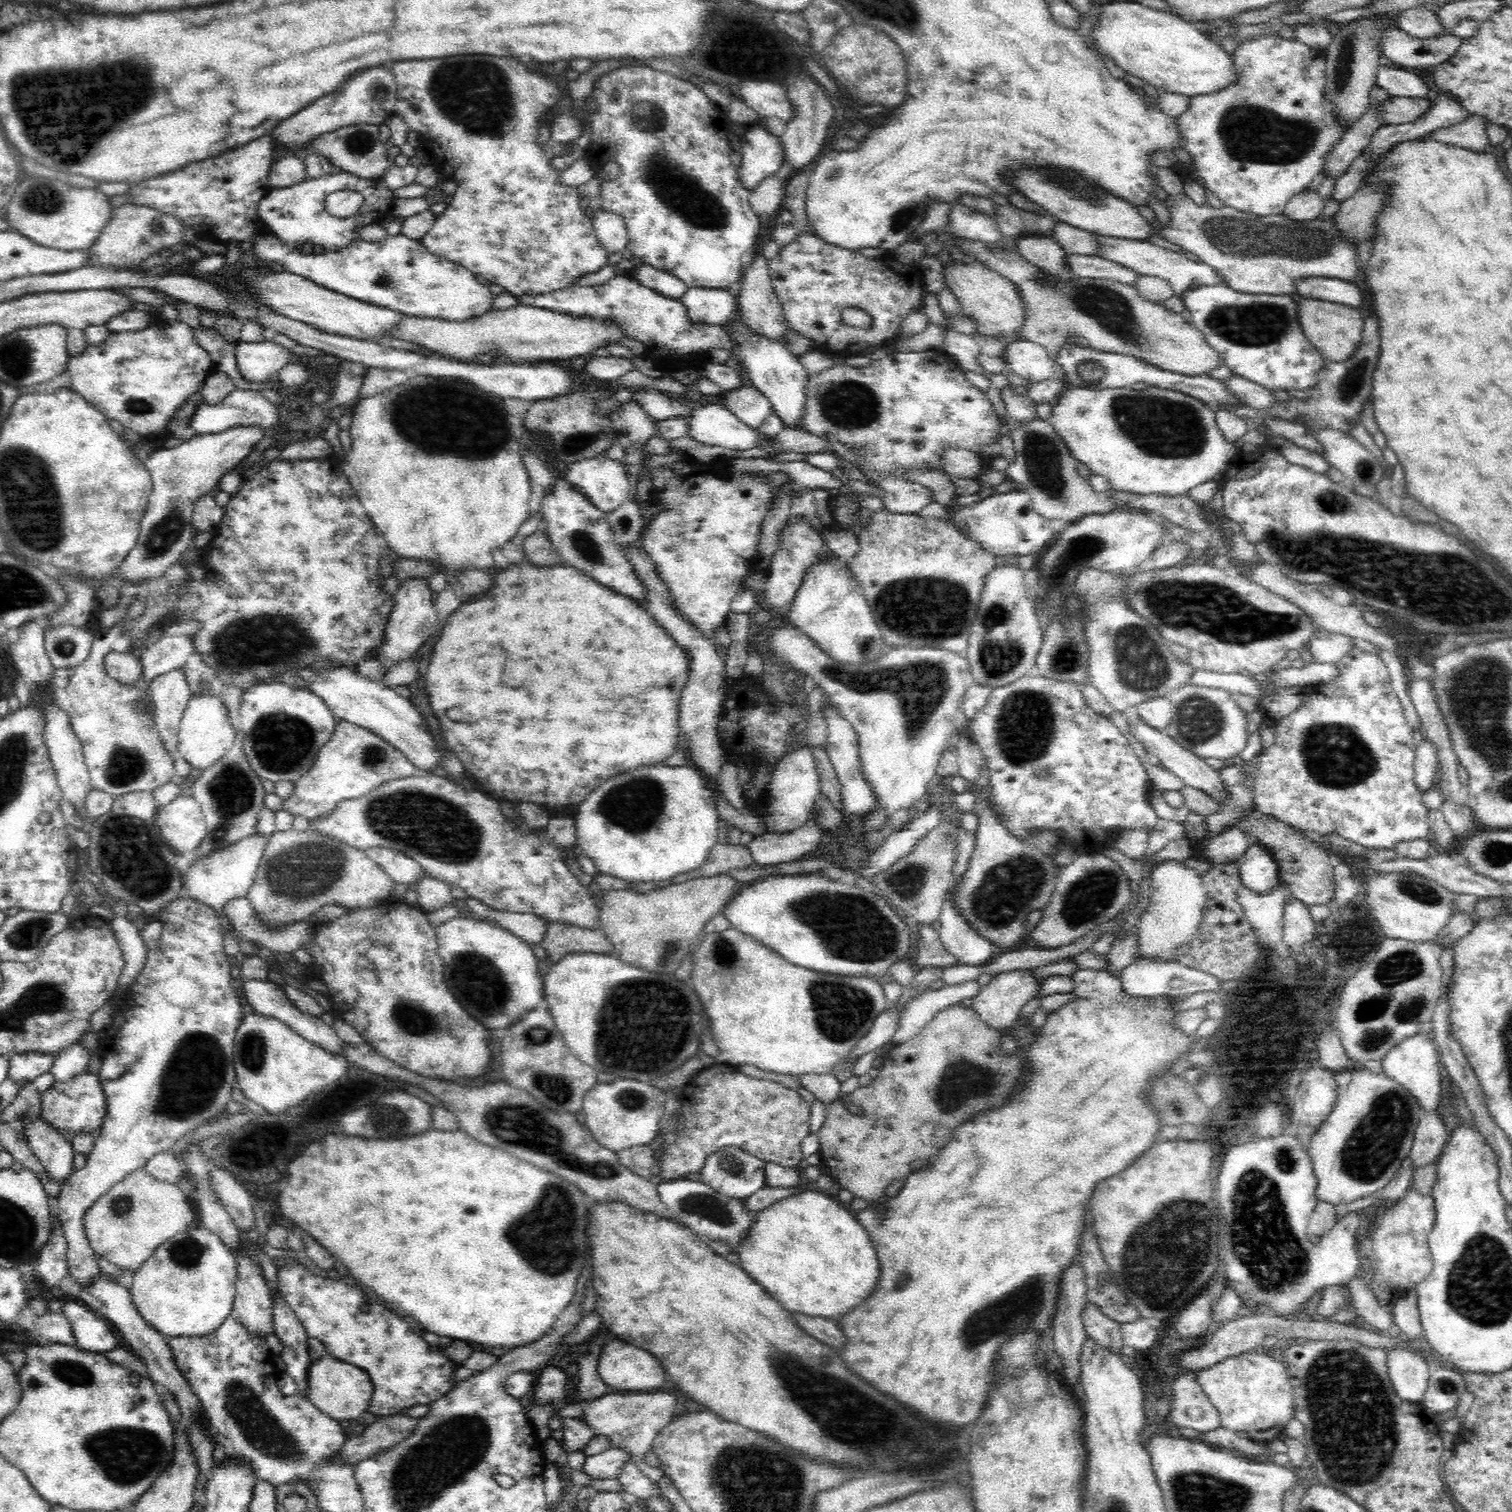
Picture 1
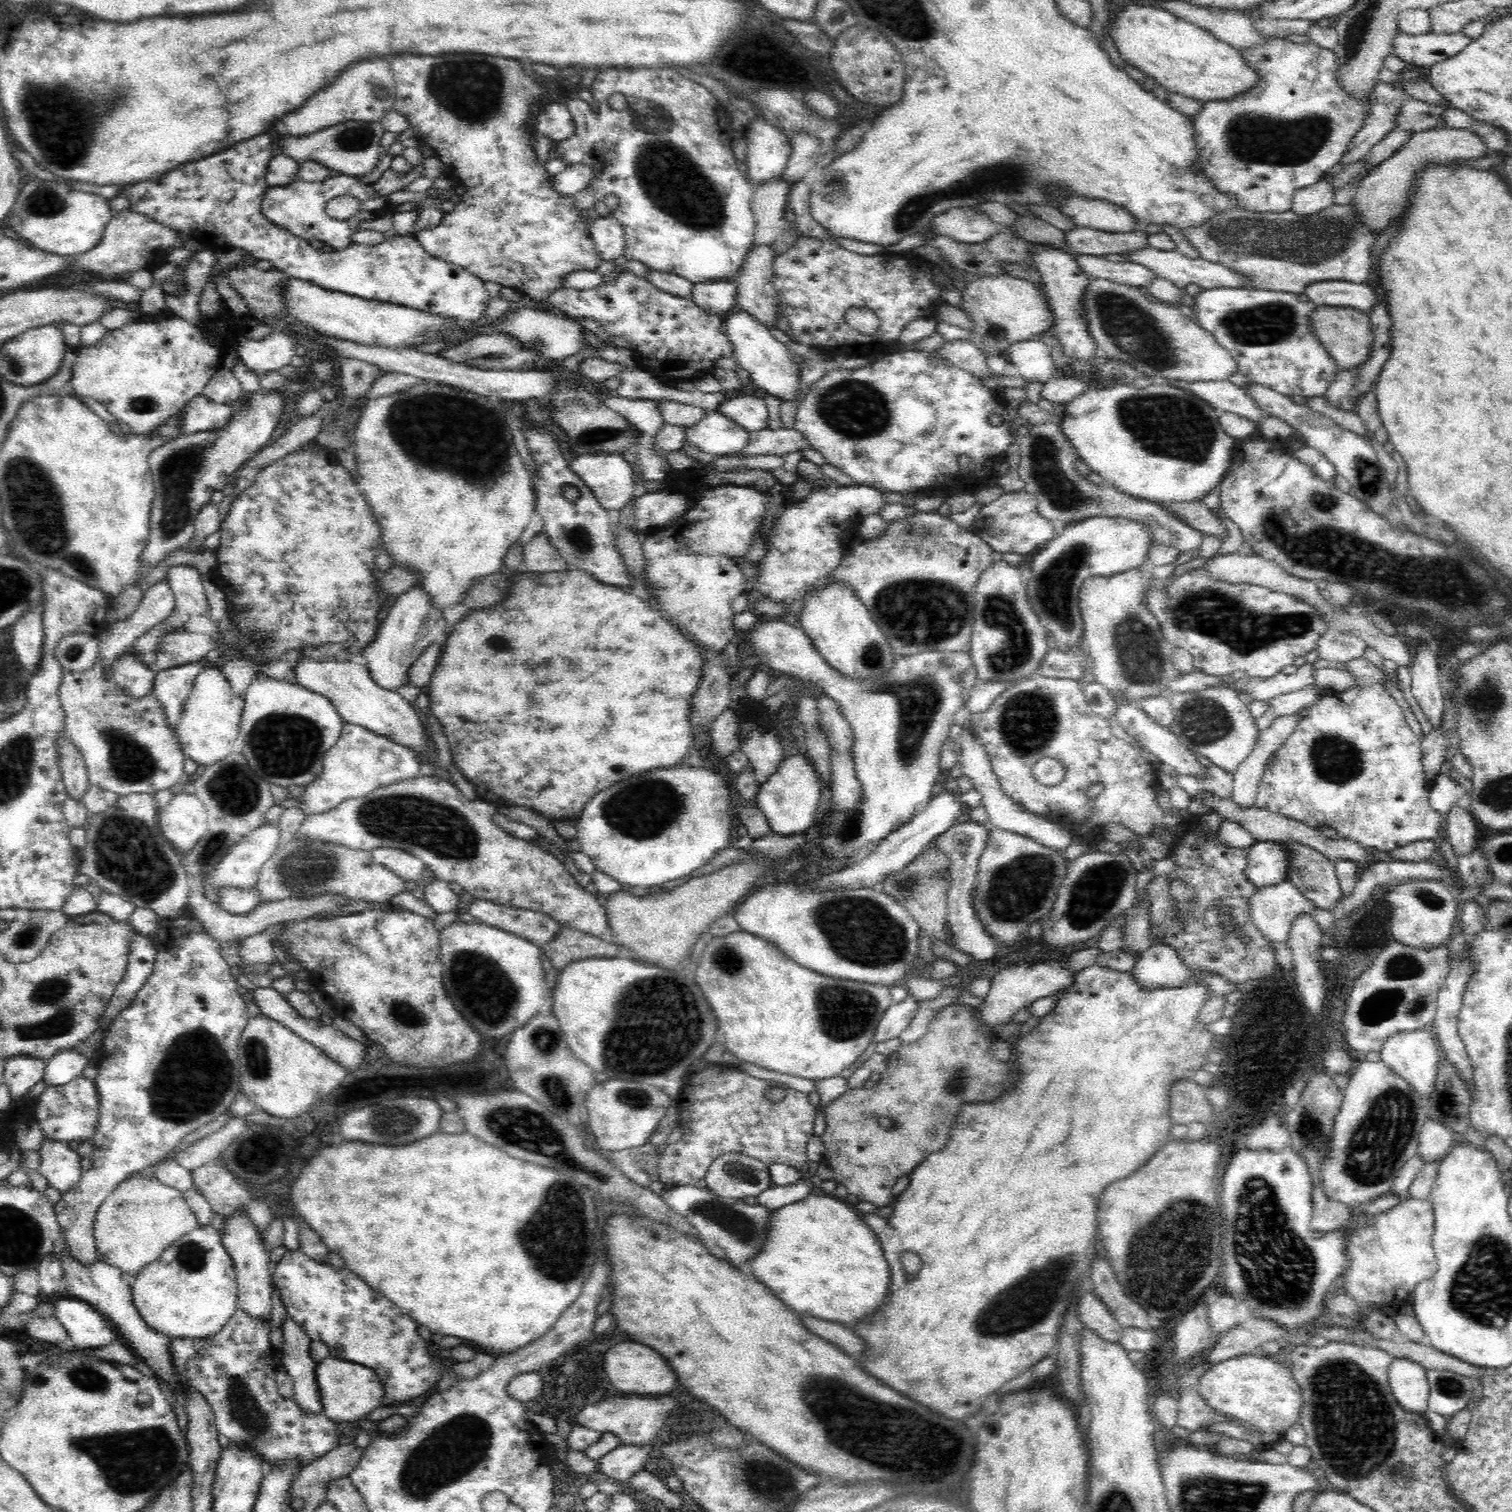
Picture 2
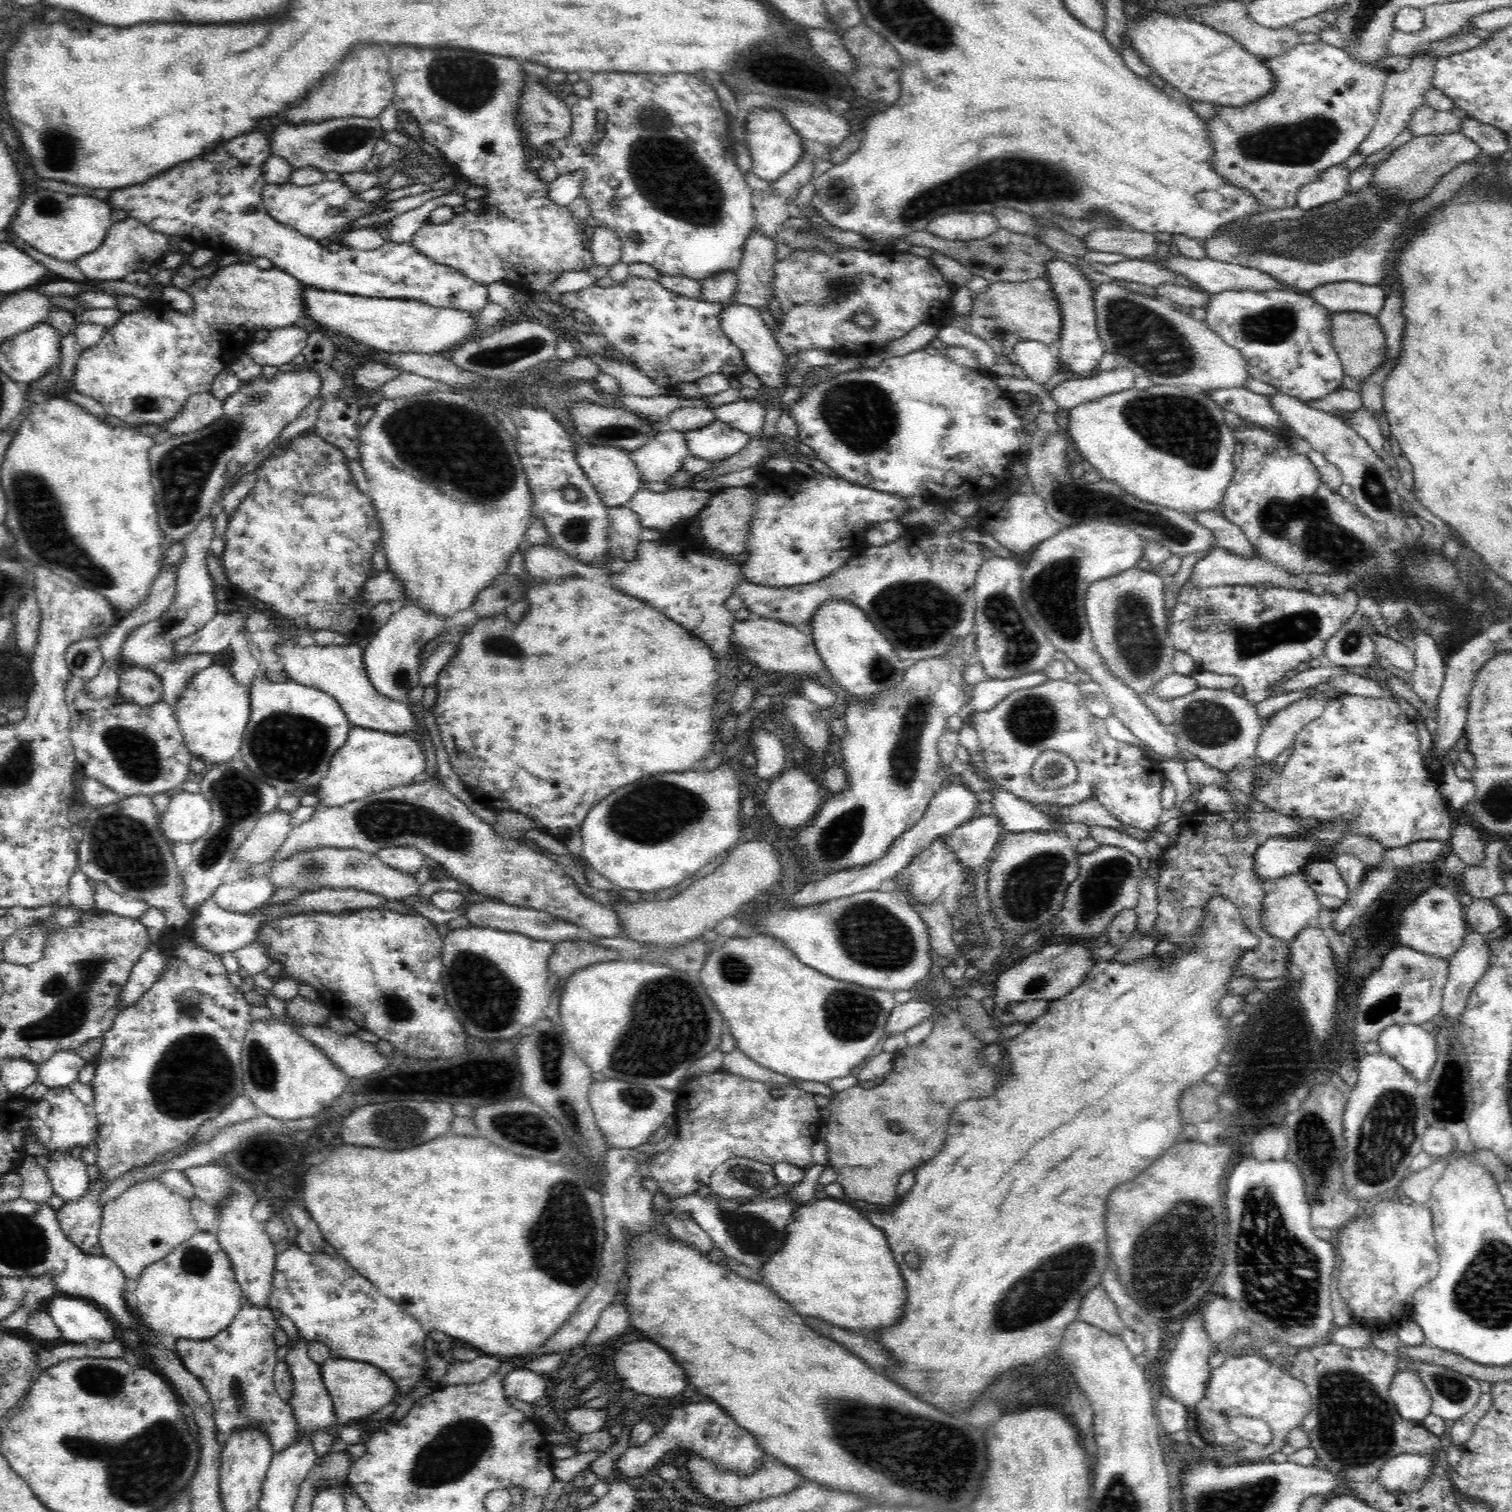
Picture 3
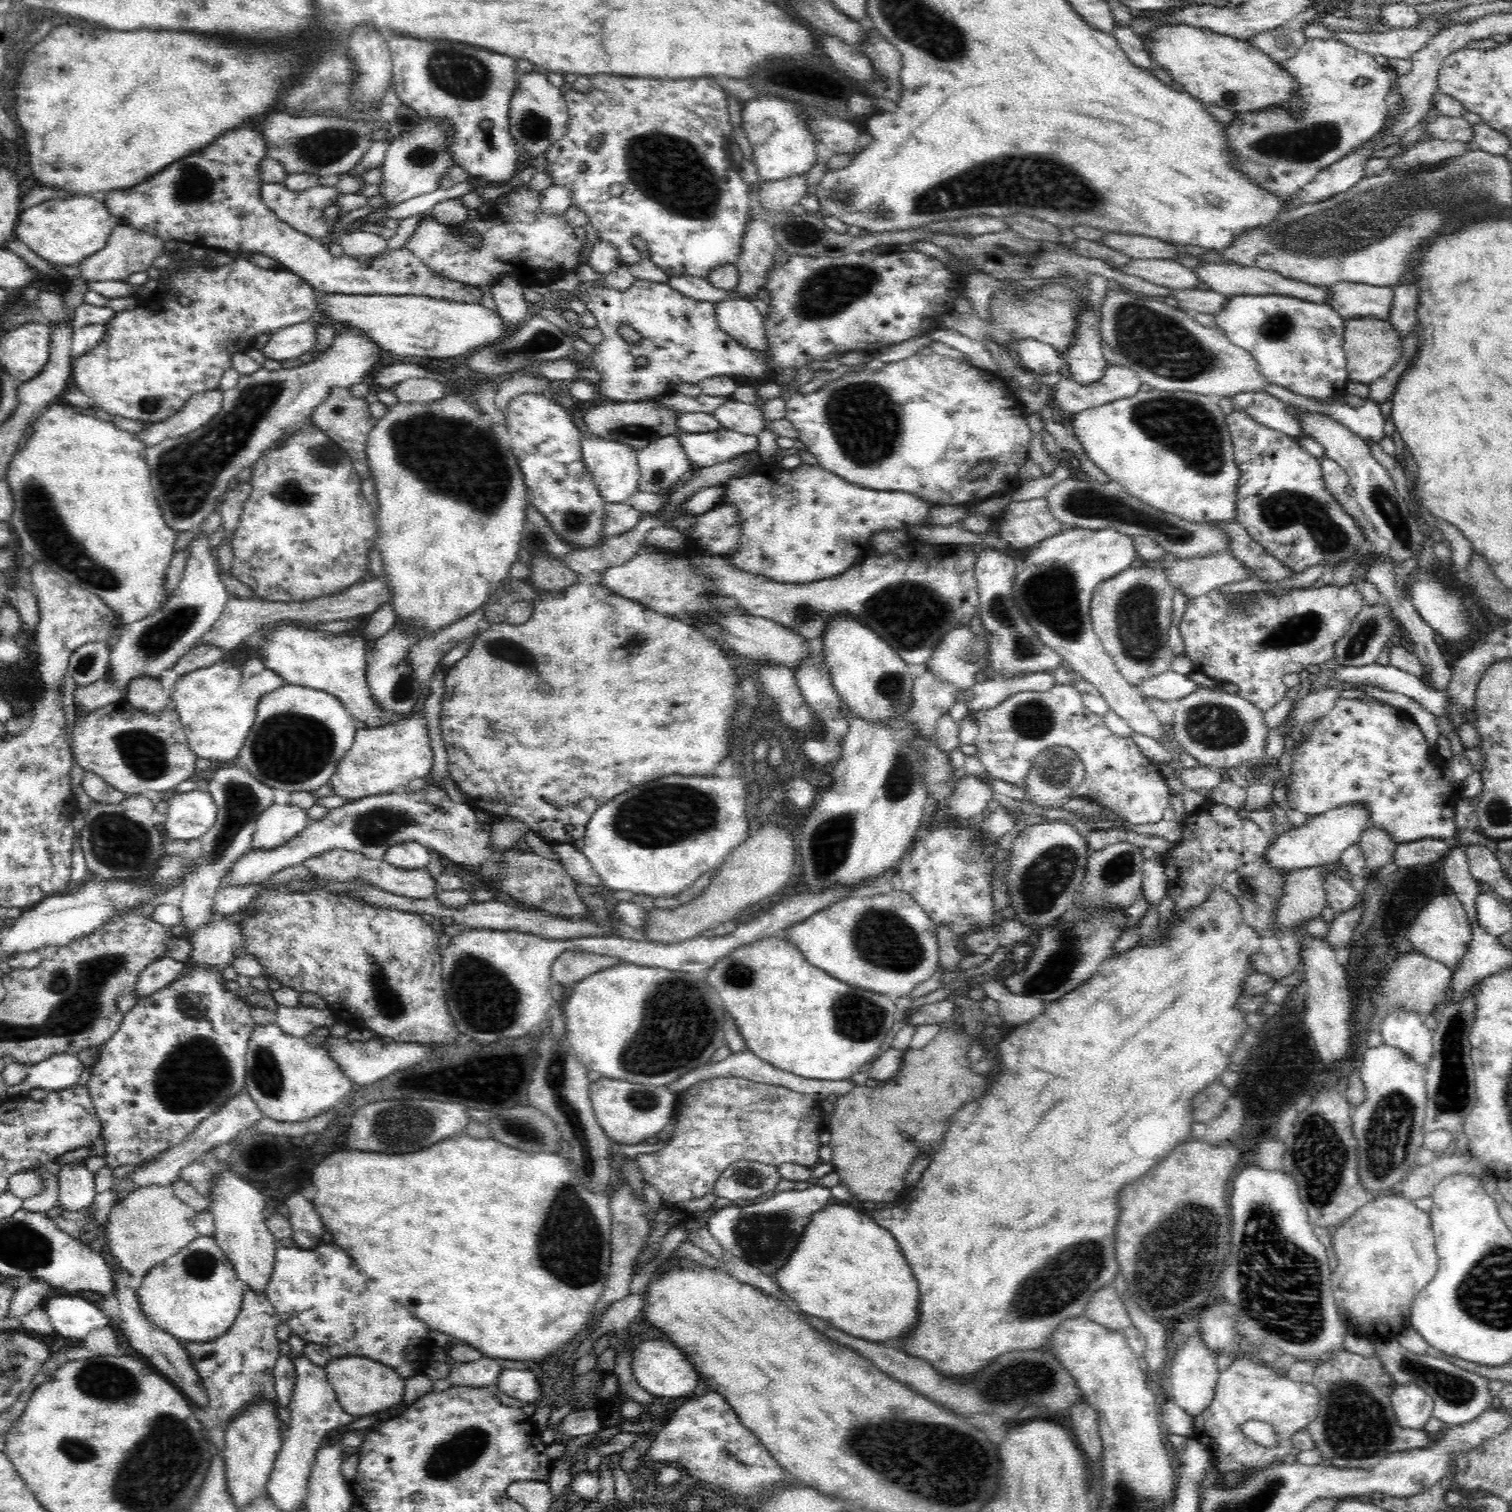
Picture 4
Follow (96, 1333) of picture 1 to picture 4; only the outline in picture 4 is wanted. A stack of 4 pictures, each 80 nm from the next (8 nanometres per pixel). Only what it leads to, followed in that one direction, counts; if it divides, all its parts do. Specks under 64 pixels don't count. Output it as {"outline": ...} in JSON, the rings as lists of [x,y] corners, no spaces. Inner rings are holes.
{"outline":[[[70,1294],[50,1298],[44,1310],[55,1330],[72,1340],[84,1339],[93,1330],[110,1324],[110,1320],[92,1302]]]}

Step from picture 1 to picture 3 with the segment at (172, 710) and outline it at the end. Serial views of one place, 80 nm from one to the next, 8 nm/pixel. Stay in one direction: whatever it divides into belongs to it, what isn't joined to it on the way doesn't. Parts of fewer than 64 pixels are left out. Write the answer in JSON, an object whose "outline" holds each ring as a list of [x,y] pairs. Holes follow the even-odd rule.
{"outline":[[[192,653],[174,657],[160,675],[162,701],[175,710],[177,700],[194,674],[214,664],[214,653]]]}

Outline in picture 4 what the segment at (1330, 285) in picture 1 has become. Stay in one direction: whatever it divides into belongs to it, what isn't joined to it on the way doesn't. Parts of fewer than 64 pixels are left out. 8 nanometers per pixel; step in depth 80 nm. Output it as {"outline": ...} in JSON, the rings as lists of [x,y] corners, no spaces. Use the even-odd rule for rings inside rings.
{"outline":[[[1338,282],[1328,287],[1332,298],[1328,304],[1345,320],[1378,318],[1389,320],[1394,300],[1391,286],[1372,286],[1361,282]]]}

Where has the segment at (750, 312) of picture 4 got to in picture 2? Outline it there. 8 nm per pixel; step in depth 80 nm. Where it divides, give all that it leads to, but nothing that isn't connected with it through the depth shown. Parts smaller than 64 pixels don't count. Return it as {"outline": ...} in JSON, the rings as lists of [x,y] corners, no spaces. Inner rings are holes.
{"outline":[[[732,310],[723,318],[724,331],[734,348],[734,359],[749,371],[754,386],[762,394],[767,394],[784,401],[793,401],[800,390],[801,370],[799,364],[793,362],[793,353],[778,342],[770,330],[744,310]]]}

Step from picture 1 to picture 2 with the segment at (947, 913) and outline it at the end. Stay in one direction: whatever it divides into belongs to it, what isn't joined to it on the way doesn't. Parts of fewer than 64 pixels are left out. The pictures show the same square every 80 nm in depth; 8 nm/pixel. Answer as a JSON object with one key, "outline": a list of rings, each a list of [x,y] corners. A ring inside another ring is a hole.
{"outline":[[[967,821],[956,826],[952,826],[947,832],[938,836],[934,846],[941,850],[951,861],[950,881],[947,892],[948,905],[948,924],[946,927],[952,932],[952,938],[948,938],[948,943],[964,953],[968,953],[974,959],[988,960],[992,959],[997,953],[998,943],[993,936],[985,930],[984,925],[976,917],[974,909],[974,886],[976,886],[976,877],[979,870],[979,861],[982,858],[982,852],[986,850],[986,843],[989,842],[989,829],[982,824]]]}

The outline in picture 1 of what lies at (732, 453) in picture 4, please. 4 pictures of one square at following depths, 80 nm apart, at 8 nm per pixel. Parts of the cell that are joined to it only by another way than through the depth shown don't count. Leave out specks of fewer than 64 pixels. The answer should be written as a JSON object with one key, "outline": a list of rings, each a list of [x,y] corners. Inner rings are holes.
{"outline":[[[722,404],[695,406],[689,420],[689,437],[708,446],[740,451],[758,448],[757,434],[758,429],[744,424]]]}

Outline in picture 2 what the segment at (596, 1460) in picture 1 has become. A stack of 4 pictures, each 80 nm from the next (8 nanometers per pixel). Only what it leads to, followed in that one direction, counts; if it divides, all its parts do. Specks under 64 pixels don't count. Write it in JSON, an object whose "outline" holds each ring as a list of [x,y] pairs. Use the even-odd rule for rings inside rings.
{"outline":[[[620,1445],[598,1459],[598,1472],[606,1474],[607,1478],[624,1482],[630,1480],[640,1470],[645,1470],[645,1464],[652,1458],[654,1446]]]}

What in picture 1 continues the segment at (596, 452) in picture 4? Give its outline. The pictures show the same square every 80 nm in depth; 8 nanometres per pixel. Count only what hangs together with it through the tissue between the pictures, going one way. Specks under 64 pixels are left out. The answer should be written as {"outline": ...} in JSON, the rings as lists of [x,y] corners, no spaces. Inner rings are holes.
{"outline":[[[604,455],[570,464],[567,477],[605,513],[624,504],[632,484],[625,465]]]}

